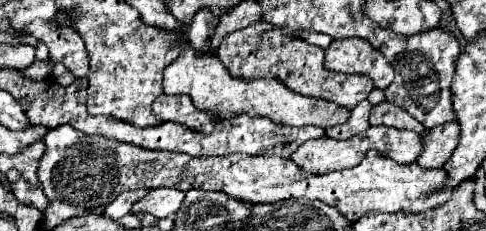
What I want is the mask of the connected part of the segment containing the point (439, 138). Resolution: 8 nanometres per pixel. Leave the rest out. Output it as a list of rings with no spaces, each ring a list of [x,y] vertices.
[[[449,121],[447,125],[437,125],[435,129],[425,129],[421,133],[423,151],[417,157],[419,167],[431,169],[431,167],[443,167],[447,157],[451,157],[455,145],[459,139],[459,121]]]

